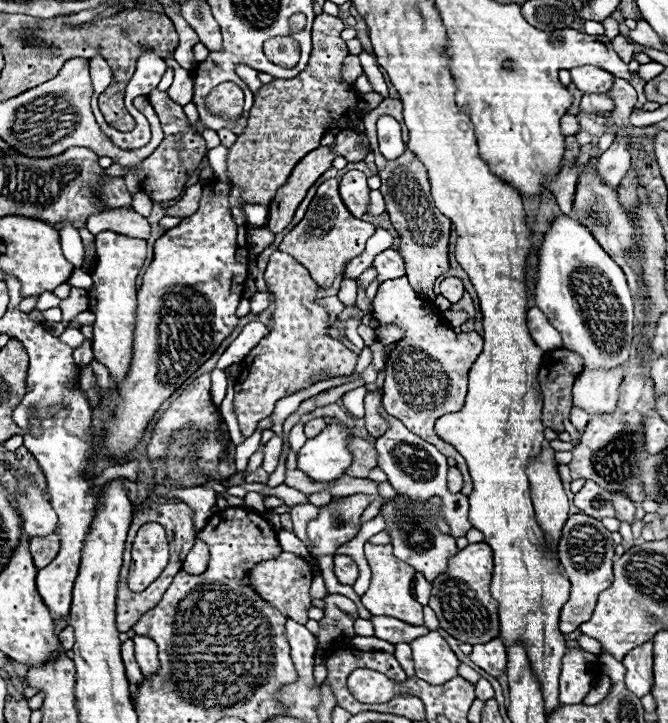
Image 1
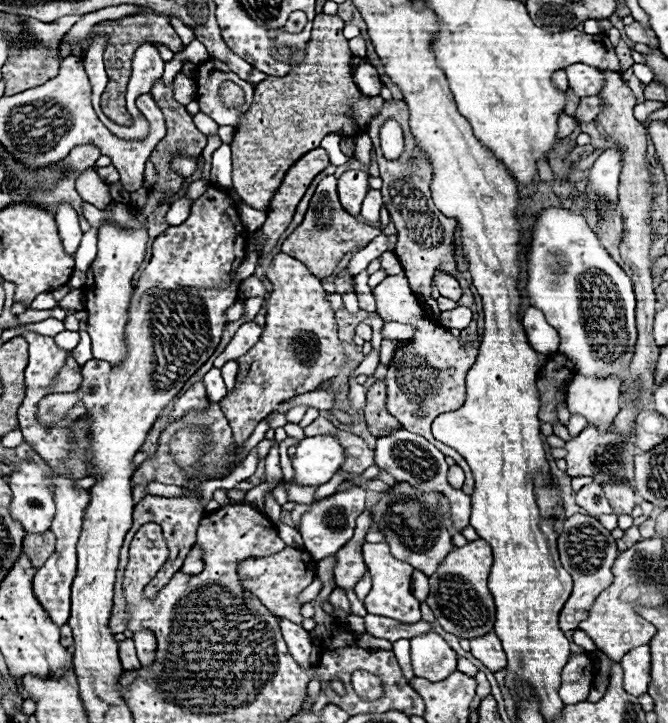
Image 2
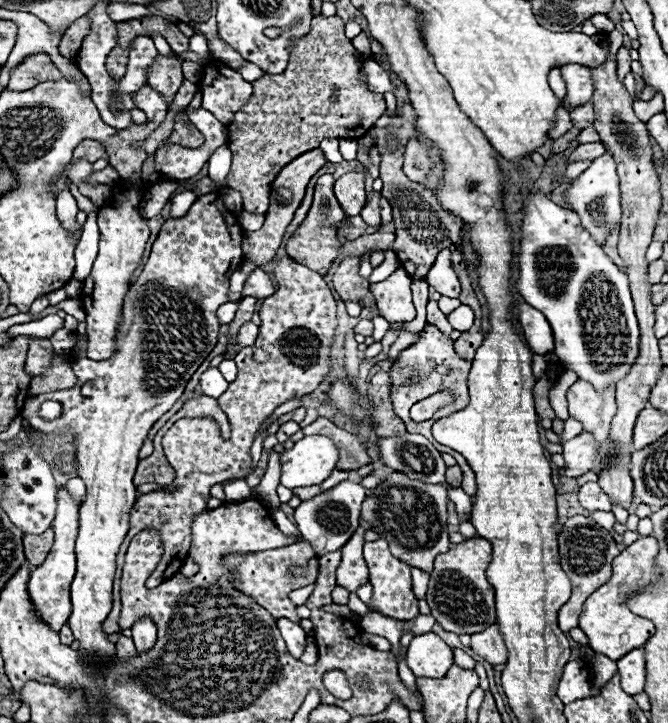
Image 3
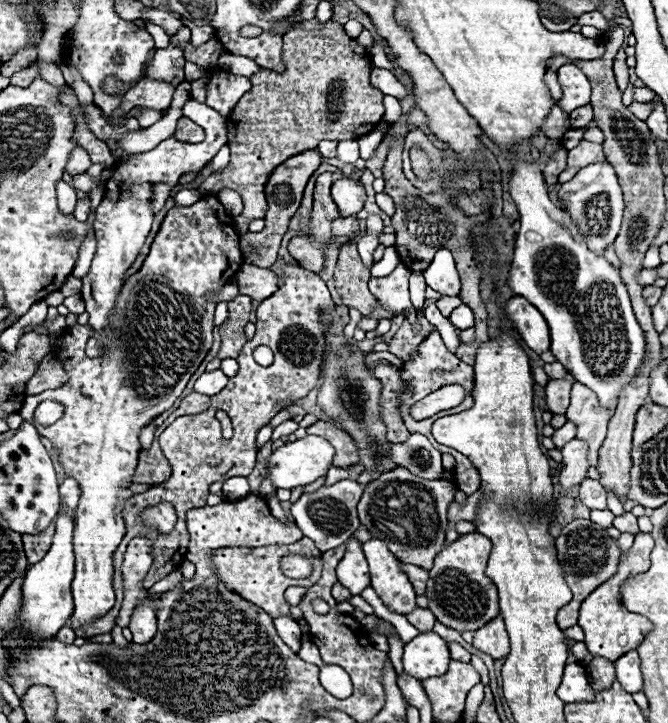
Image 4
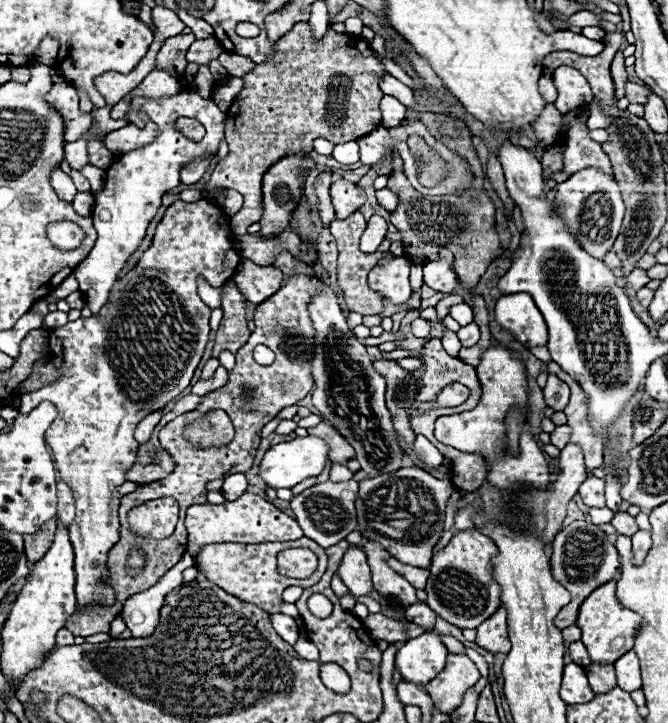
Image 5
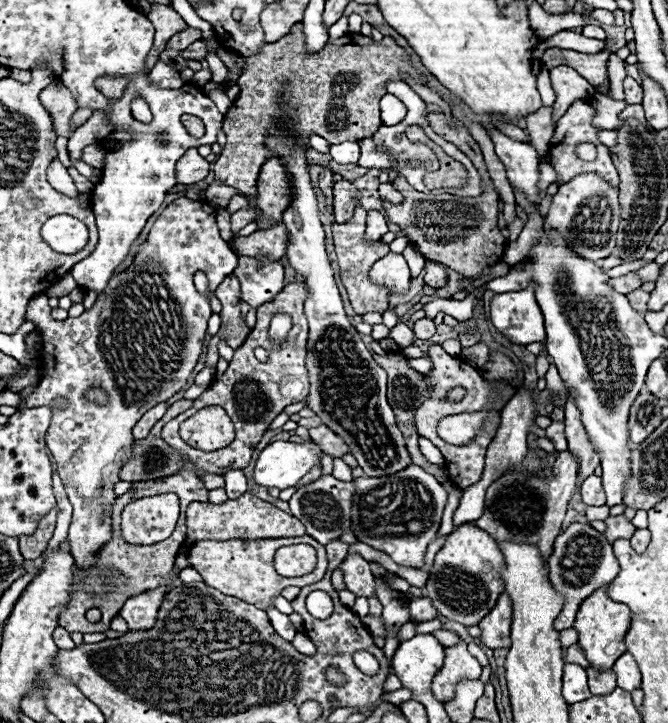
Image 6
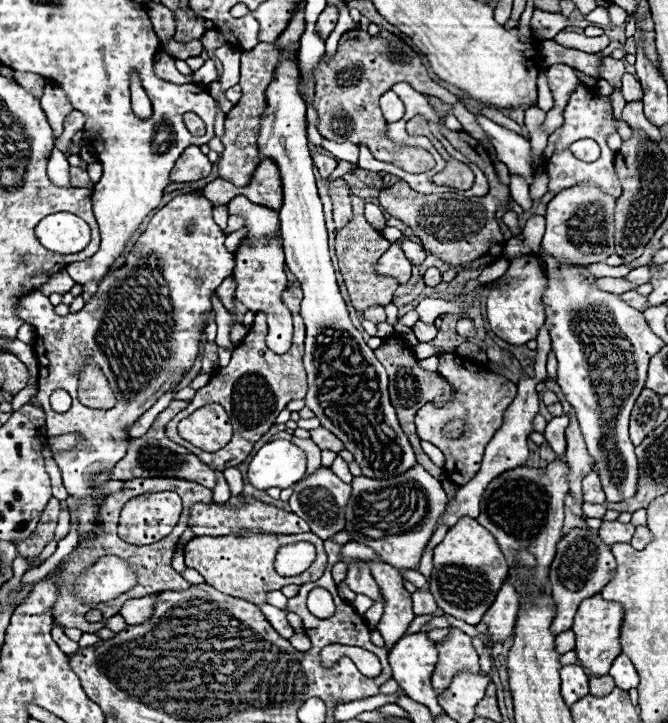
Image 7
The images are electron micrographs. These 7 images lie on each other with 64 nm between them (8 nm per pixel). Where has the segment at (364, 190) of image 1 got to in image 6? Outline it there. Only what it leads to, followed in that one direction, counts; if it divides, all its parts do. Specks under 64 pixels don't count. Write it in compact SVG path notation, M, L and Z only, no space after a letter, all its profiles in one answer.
M340 180L332 186L332 194L334 194L334 218L336 222L346 222L348 218L352 218L354 206L360 202L360 190L346 180Z

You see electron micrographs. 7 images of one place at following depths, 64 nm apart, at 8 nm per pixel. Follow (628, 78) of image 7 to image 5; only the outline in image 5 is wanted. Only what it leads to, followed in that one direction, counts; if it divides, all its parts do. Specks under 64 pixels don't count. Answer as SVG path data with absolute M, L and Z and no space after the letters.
M628 81L625 86L625 96L630 103L645 104L648 100L649 90L646 86L640 86Z

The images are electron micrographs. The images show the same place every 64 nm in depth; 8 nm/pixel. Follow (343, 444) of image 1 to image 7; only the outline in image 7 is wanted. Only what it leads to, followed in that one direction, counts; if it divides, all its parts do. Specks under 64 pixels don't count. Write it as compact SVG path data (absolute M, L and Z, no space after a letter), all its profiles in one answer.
M288 440L264 444L248 466L248 482L258 490L290 488L306 472L306 452Z

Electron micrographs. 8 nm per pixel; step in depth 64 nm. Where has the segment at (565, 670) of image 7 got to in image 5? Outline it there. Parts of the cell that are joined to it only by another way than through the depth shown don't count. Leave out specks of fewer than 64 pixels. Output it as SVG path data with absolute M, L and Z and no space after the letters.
M570 662L564 666L564 678L560 686L560 698L566 704L584 704L594 698L594 692L588 686L586 672L582 666Z

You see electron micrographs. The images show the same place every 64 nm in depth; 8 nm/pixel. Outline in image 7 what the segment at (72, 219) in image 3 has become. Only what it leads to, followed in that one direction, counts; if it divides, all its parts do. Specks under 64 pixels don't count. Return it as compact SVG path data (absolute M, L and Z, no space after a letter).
M52 150L52 156L48 160L48 178L54 182L54 186L70 188L70 176L68 176L68 162L60 150Z

